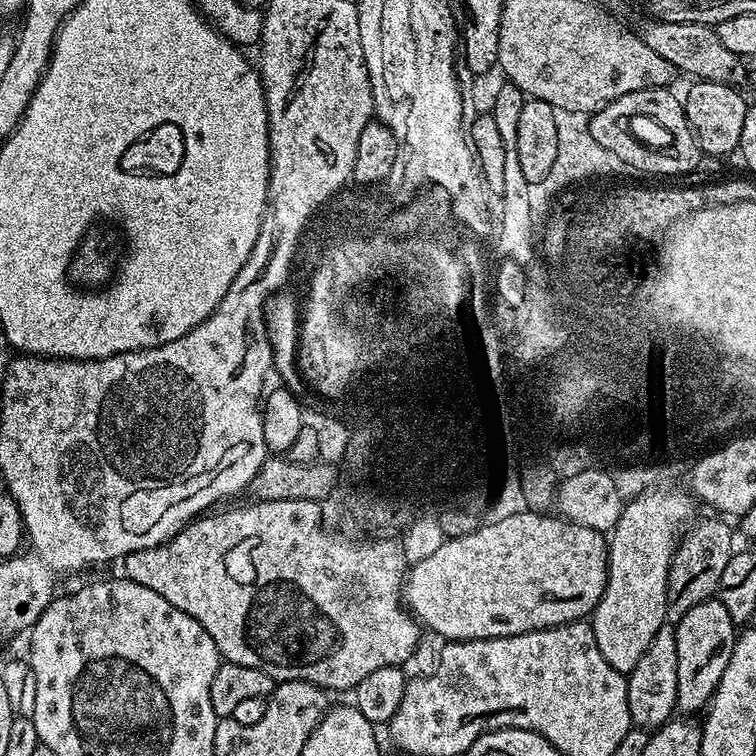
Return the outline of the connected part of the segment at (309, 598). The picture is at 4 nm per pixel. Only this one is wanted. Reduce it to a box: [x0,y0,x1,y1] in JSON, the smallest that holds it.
[122,500,422,690]

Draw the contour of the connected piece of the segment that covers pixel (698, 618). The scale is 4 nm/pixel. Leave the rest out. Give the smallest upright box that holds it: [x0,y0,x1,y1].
[674,598,738,714]

